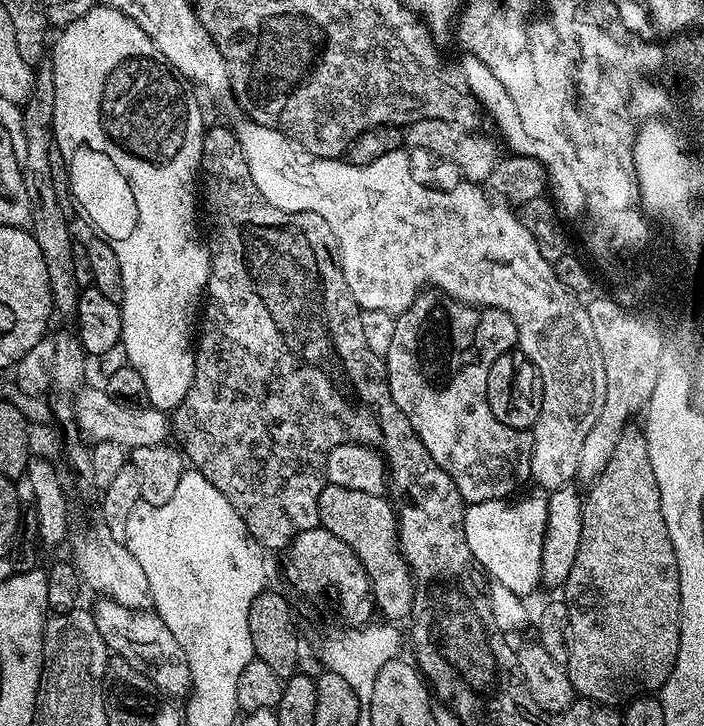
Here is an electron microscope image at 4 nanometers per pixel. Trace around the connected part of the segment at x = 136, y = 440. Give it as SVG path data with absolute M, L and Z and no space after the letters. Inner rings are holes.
M81 387L74 400L74 424L80 427L80 432L85 441L88 442L114 442L125 450L131 450L138 446L158 446L165 443L170 436L170 420L163 412L151 406L137 406L132 402L121 402L113 398L103 387L88 388Z

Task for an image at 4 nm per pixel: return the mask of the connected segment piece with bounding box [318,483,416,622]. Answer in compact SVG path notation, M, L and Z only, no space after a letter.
M327 483L318 499L319 527L330 530L334 538L342 538L352 553L360 559L368 575L370 596L376 599L385 621L407 621L414 606L416 582L408 570L404 555L400 552L398 517L393 501L387 495L362 494L362 490L350 490L347 486Z

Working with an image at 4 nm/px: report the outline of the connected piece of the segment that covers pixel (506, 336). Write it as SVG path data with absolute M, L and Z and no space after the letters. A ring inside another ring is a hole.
M435 290L421 292L405 312L396 316L394 338L386 357L390 394L398 410L406 414L410 426L414 426L430 458L452 476L460 497L468 504L511 497L520 480L527 481L532 471L531 435L525 429L498 422L486 398L490 366L494 366L502 354L513 351L517 344L514 318L510 318L510 314L497 308L479 309L474 304L463 304L461 300Z

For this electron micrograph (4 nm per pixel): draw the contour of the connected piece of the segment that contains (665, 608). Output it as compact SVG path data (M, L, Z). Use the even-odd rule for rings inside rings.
M629 426L624 429L622 438L618 438L618 446L614 450L614 454L610 454L610 462L606 462L606 470L602 470L602 474L598 474L598 478L591 481L589 488L592 489L589 490L588 496L586 492L583 497L584 525L582 526L582 542L578 546L578 558L574 558L574 566L570 566L570 574L562 586L562 596L568 605L568 635L570 637L570 651L566 667L570 682L583 699L620 706L642 695L659 693L674 670L680 649L678 562L674 558L674 546L670 542L666 522L662 518L660 491L658 490L658 482L654 482L654 466L650 466L650 454L646 446L643 427Z

